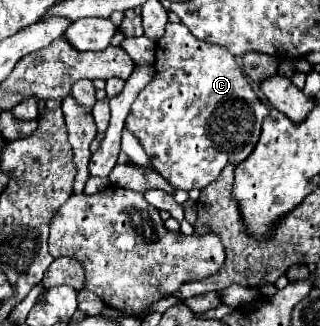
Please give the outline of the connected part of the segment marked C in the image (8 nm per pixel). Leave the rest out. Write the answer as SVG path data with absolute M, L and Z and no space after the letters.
M181 21L169 23L165 35L157 41L153 67L155 77L137 95L125 125L141 141L153 169L175 189L203 189L217 179L217 175L227 163L237 165L251 155L257 145L261 123L267 117L269 107L257 99L235 55L227 53L227 49L219 45L195 39Z

